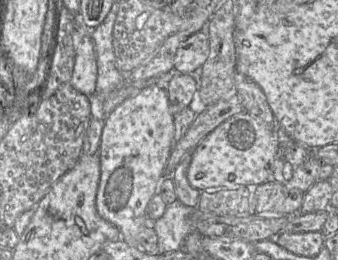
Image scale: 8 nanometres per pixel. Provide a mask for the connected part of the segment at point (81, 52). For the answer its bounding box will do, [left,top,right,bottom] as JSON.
[70,23,97,97]

